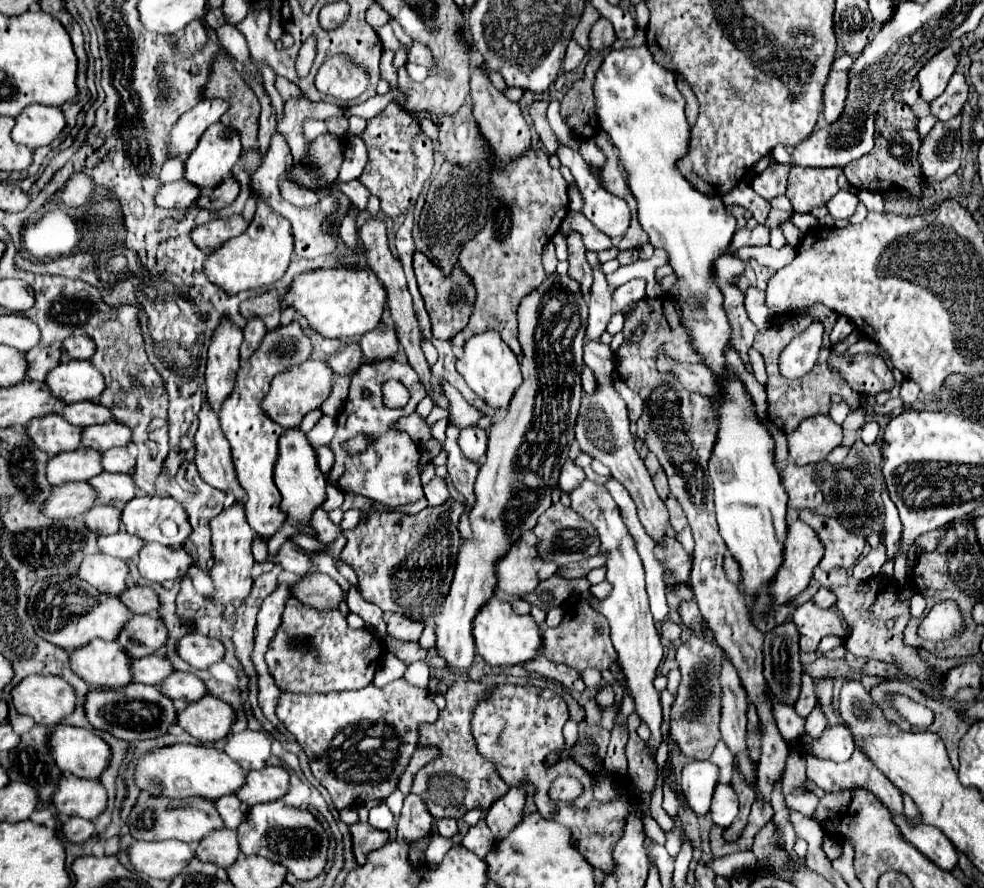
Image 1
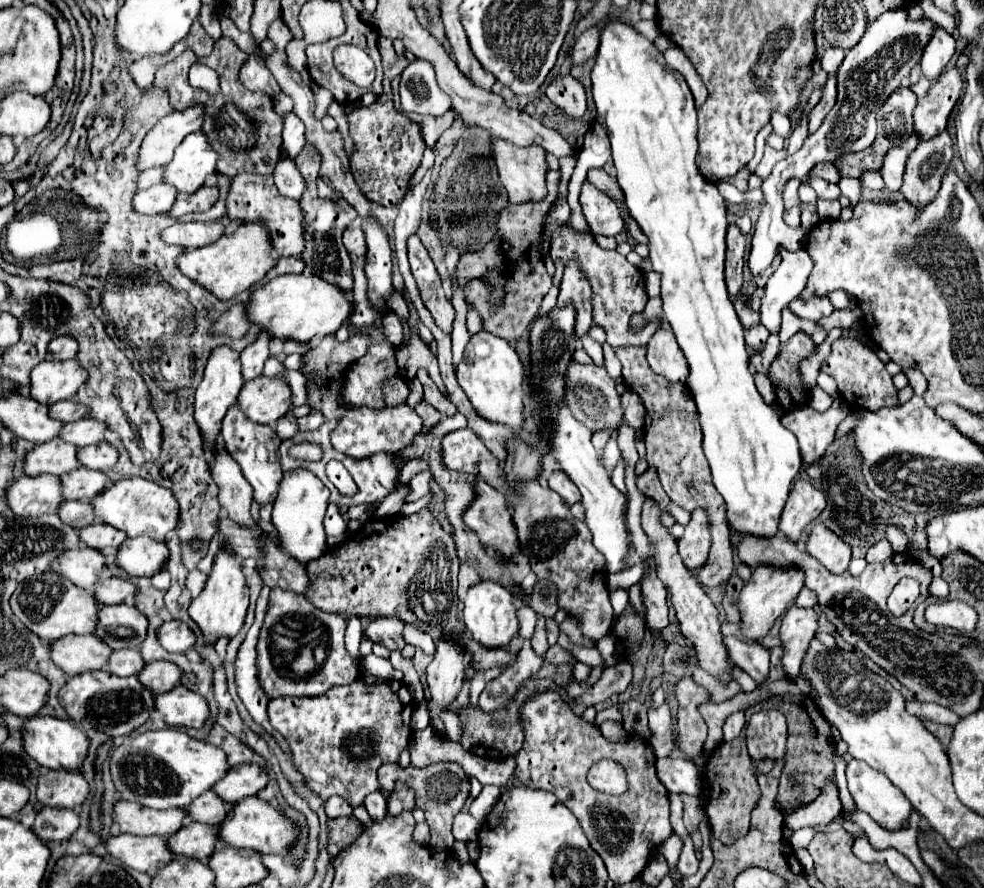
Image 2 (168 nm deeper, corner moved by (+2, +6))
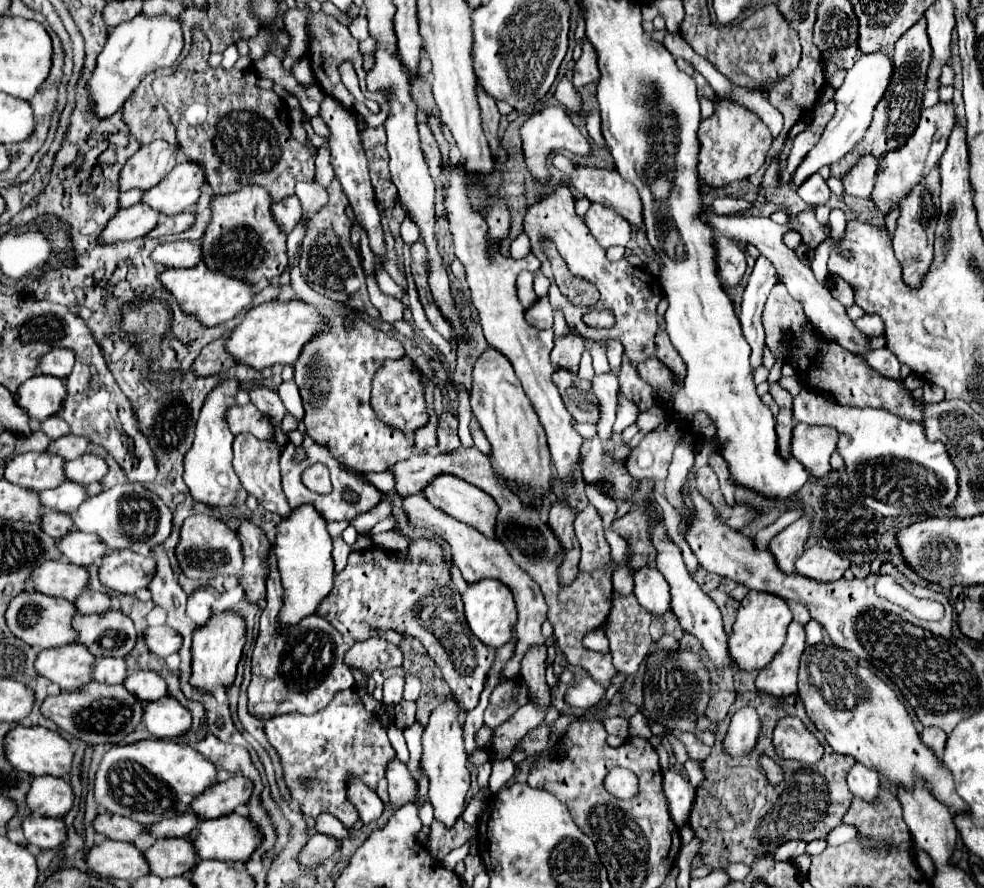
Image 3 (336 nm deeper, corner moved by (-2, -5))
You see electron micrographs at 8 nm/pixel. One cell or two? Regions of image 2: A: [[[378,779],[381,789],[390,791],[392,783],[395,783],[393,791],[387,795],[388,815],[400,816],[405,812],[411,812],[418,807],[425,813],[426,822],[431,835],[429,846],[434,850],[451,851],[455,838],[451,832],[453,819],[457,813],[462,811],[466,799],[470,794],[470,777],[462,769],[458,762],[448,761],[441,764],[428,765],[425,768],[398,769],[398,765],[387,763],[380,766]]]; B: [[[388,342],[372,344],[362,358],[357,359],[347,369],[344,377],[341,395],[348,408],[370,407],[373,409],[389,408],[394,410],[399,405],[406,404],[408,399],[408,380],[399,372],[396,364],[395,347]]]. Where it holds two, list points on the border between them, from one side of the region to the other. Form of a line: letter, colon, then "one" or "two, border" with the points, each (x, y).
A: two, border (397, 782), (403, 782), (413, 792), (417, 806)
B: two, border (399, 373), (389, 377), (383, 383), (384, 404), (386, 406)

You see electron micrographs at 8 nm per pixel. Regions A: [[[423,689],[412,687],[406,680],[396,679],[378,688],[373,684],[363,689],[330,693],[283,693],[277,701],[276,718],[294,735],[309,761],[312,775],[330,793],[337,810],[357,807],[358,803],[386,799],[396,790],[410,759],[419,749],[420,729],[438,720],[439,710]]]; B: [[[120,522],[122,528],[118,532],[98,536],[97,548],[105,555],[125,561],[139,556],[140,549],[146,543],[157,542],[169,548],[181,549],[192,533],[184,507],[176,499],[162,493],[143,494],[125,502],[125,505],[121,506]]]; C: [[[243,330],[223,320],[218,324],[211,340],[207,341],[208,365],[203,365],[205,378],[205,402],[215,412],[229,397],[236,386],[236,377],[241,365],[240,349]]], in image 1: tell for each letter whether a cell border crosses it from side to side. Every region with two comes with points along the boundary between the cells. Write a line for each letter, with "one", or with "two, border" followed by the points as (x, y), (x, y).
A: one
B: two, border (122, 529), (138, 536), (145, 543)
C: one

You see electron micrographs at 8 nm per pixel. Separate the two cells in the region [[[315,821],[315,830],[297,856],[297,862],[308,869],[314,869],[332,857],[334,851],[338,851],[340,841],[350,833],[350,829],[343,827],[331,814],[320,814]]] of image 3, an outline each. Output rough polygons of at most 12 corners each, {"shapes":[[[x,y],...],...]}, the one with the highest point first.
{"shapes":[[[320,814],[315,821],[317,833],[339,842],[350,833],[331,814]],[[315,830],[297,856],[314,869],[338,851],[340,842]]]}

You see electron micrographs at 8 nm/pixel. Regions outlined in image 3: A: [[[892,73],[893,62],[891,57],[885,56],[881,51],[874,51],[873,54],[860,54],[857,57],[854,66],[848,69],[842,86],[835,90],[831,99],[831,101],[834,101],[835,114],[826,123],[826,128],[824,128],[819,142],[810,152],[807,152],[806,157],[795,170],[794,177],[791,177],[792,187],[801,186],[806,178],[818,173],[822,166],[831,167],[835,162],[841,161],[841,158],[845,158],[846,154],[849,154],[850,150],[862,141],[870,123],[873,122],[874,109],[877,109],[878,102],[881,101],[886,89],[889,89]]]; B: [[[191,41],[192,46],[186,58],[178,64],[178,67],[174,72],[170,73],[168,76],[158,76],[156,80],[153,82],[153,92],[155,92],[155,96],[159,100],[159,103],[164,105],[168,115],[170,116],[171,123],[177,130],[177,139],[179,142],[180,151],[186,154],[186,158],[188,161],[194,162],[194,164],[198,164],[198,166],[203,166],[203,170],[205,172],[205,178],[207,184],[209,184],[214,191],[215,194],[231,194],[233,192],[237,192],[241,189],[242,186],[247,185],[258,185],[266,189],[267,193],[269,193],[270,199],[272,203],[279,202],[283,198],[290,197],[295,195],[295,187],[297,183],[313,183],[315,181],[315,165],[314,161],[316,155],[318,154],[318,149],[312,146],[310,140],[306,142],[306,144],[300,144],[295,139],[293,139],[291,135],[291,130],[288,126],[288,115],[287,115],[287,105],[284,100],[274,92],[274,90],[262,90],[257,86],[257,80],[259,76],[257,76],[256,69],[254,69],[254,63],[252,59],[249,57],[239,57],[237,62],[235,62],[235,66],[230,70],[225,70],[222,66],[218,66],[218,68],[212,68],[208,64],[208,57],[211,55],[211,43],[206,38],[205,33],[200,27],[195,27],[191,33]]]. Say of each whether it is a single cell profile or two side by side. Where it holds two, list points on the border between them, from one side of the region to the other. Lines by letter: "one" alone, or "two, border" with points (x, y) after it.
A: one
B: one

